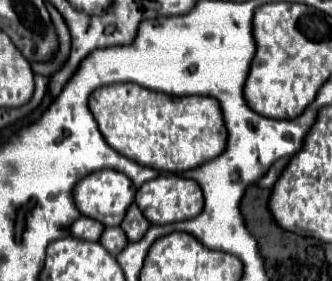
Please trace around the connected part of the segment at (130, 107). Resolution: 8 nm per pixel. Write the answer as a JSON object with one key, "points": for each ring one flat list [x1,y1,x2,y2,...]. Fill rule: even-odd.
{"points":[[115,83,93,91,89,109,111,149,155,171,179,173,195,169,225,149,227,129,213,97,177,97,135,83]]}

